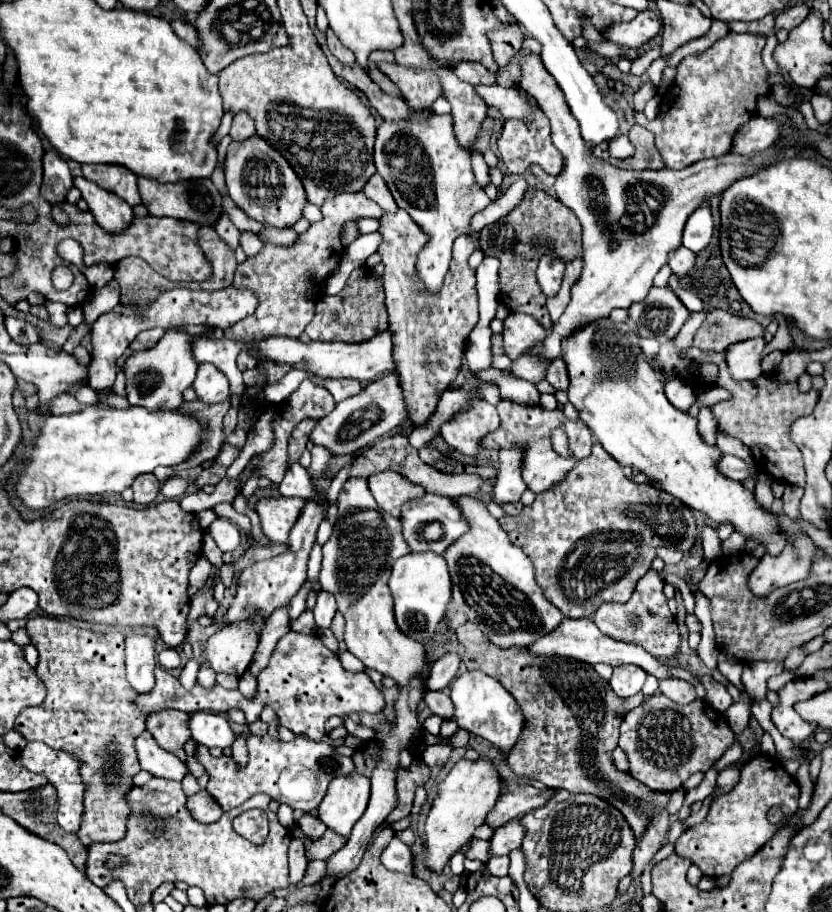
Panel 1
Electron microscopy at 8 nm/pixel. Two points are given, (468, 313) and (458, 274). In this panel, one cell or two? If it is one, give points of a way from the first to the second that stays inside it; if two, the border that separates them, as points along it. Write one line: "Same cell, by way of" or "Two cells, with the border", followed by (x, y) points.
Same cell, by way of (467, 294)

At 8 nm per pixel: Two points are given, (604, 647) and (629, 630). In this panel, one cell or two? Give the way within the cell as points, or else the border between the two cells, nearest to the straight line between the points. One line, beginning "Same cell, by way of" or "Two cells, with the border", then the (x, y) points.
Two cells, with the border (591, 617), (594, 624), (609, 637), (624, 642), (633, 642), (642, 646), (646, 652), (652, 654), (660, 662), (674, 663)

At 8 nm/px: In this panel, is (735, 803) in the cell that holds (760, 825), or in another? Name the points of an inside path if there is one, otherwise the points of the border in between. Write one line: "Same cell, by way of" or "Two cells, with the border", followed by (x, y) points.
Same cell, by way of (746, 820)

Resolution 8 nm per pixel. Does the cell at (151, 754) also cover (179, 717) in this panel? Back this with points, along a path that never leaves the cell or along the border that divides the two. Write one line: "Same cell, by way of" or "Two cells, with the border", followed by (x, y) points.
Two cells, with the border (146, 729), (152, 734), (161, 749), (174, 754), (174, 756), (177, 756), (182, 762), (186, 763)

